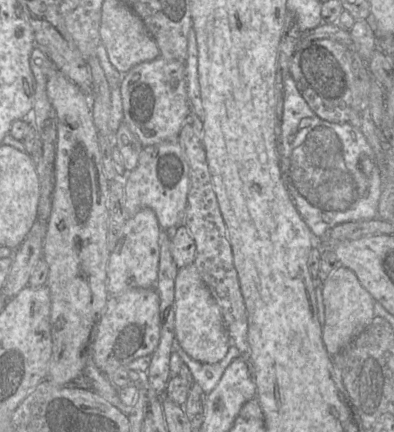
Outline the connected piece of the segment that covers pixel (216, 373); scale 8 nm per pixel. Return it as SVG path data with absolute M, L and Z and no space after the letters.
M230 345L225 357L214 364L196 361L187 355L182 348L175 347L174 351L179 355L182 362L188 366L194 382L201 387L206 395L214 390L229 364L240 356L239 350L234 345Z

